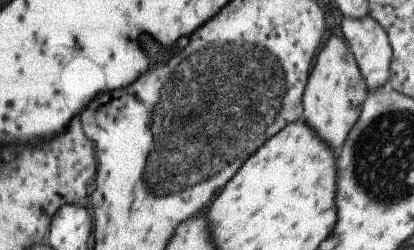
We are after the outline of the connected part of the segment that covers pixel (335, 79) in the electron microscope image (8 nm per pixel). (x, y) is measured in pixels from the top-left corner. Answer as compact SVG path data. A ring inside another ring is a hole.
M326 34L315 56L313 68L308 72L302 92L301 120L305 121L316 135L337 152L352 124L357 120L360 106L368 93L366 82L360 75L356 60L342 38Z

